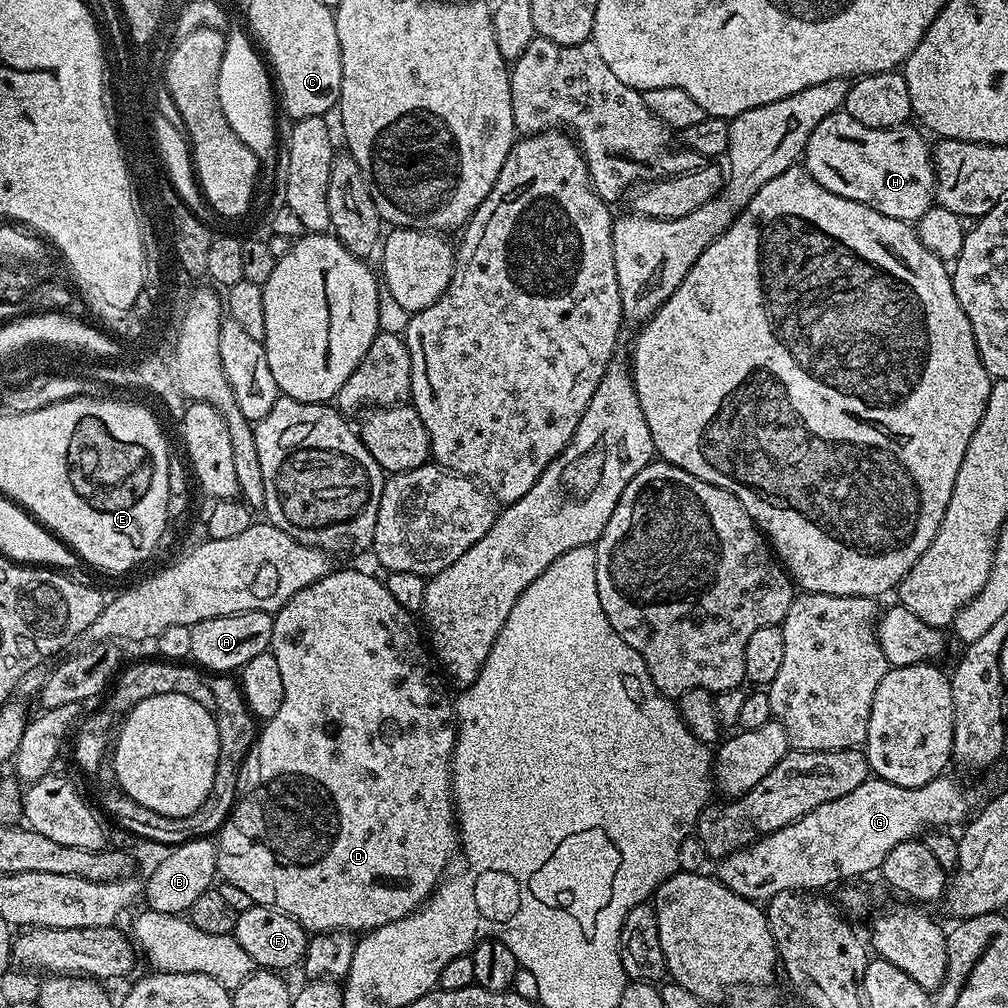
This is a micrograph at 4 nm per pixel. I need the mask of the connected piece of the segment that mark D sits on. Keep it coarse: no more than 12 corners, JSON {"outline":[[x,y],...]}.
{"outline":[[383,579],[272,617],[219,879],[305,932],[457,855],[453,697]]}

